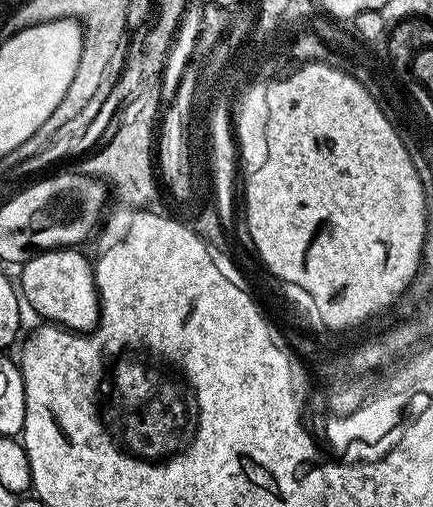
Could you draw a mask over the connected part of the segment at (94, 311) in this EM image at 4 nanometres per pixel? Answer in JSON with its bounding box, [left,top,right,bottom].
[19,249,98,332]

